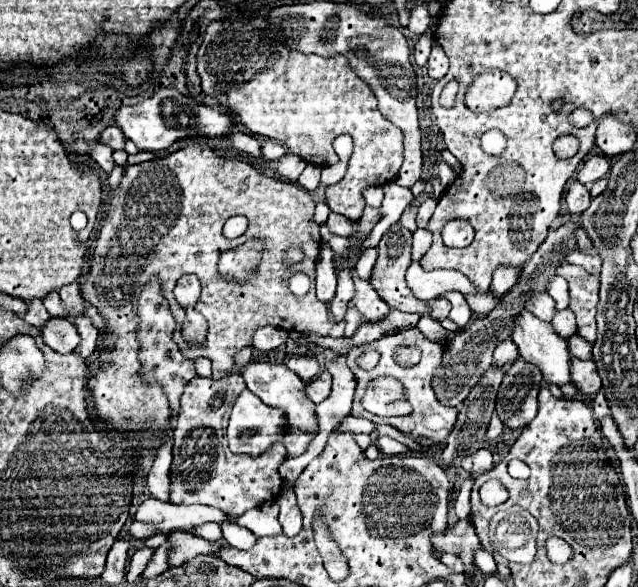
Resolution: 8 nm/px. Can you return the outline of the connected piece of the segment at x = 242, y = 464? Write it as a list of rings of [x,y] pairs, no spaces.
[[[239,373],[225,375],[217,381],[195,377],[185,387],[177,413],[177,427],[173,431],[173,465],[169,471],[173,489],[169,503],[211,505],[227,515],[239,517],[253,507],[277,499],[283,485],[277,469],[285,461],[285,447],[275,445],[275,451],[253,459],[249,455],[231,453],[225,441],[231,407],[243,389],[245,381]]]

